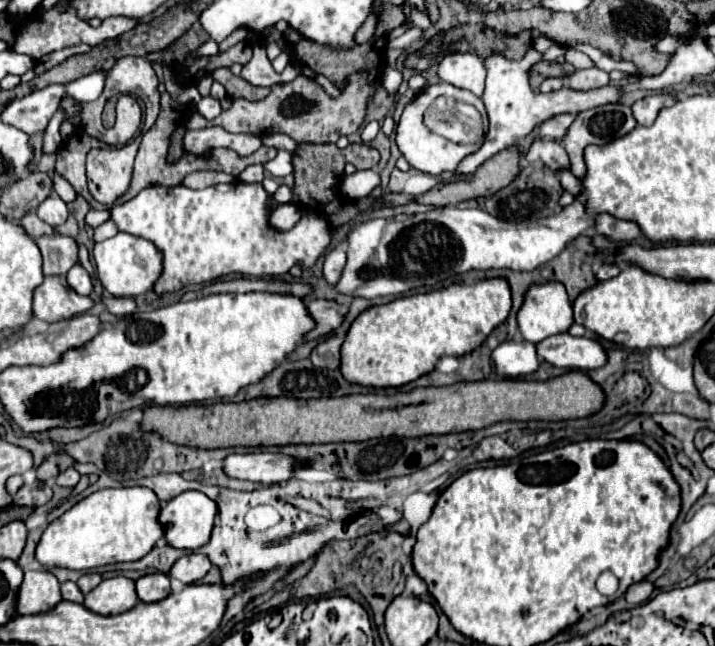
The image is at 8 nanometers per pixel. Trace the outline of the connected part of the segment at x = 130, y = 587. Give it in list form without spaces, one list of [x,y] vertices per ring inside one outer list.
[[[111,577],[101,581],[89,595],[85,595],[85,607],[99,615],[119,615],[139,603],[135,583],[127,577]]]

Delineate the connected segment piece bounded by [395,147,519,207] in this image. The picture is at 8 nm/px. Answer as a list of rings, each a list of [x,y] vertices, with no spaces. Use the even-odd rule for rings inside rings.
[[[515,147],[511,149],[503,149],[497,155],[493,155],[491,159],[487,159],[483,165],[477,167],[477,171],[469,173],[469,175],[457,175],[455,179],[447,181],[447,183],[439,183],[435,185],[431,191],[411,197],[411,195],[397,195],[395,197],[395,205],[405,205],[411,201],[423,203],[423,205],[433,205],[433,207],[447,207],[447,205],[457,205],[465,199],[475,199],[475,197],[483,197],[483,195],[493,195],[495,191],[501,191],[503,187],[507,187],[507,183],[511,183],[511,179],[515,179],[515,175],[519,173],[519,151]]]

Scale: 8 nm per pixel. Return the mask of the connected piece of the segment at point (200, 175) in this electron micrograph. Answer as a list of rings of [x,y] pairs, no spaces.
[[[197,171],[185,177],[183,185],[191,187],[191,189],[205,189],[211,185],[219,185],[219,183],[233,183],[235,177],[221,173],[221,171]]]

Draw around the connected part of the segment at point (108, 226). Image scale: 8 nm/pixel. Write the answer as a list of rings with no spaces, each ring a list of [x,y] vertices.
[[[105,221],[101,223],[99,227],[95,227],[95,233],[93,233],[93,241],[105,241],[109,237],[113,237],[117,233],[117,225],[113,221]]]

